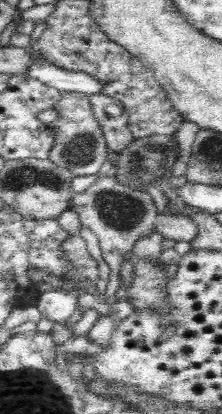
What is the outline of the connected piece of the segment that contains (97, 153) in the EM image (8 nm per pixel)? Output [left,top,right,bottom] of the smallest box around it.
[49,92,108,177]

